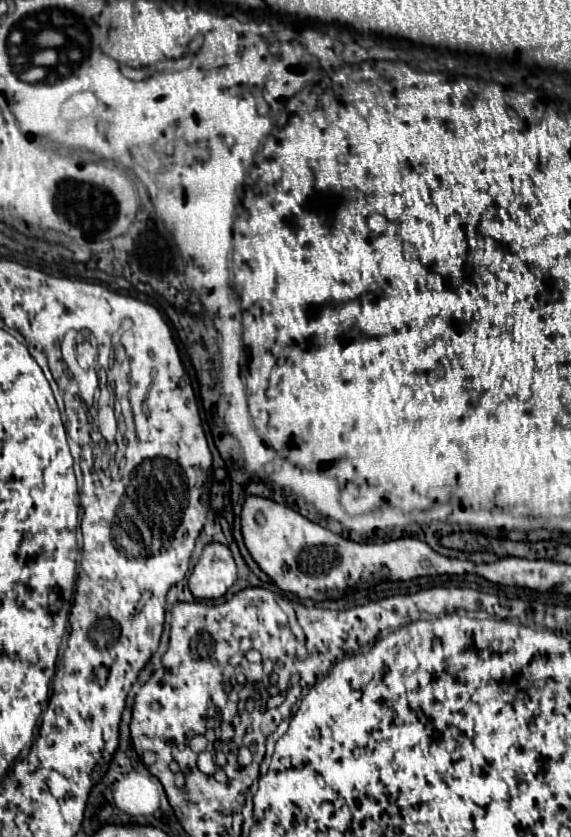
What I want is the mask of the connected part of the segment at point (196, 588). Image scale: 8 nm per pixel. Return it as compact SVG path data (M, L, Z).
M213 542L208 544L189 575L189 589L197 599L217 599L237 579L237 565L228 546Z

